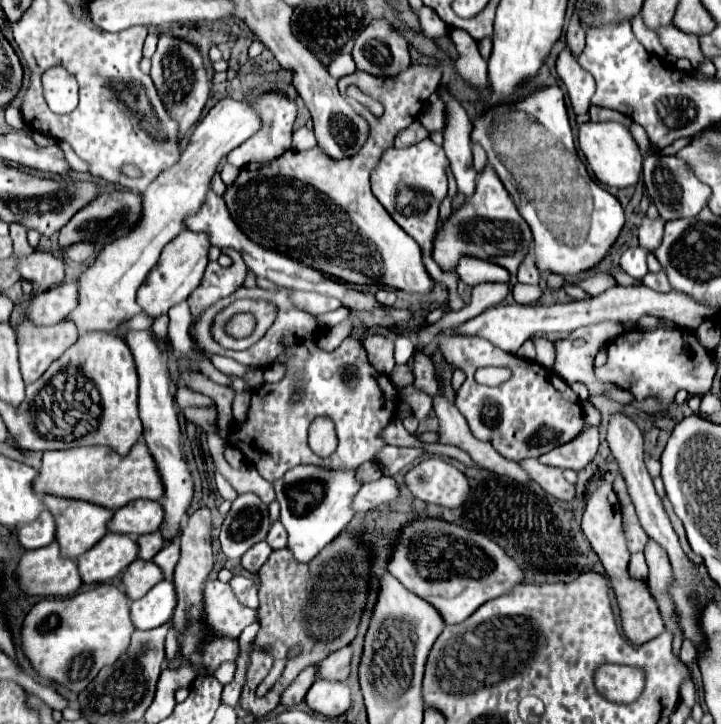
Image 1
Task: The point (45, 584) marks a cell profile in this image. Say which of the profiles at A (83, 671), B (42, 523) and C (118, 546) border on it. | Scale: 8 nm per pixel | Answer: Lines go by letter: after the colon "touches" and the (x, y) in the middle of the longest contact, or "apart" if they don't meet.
A: touches (60, 597)
B: touches (40, 546)
C: touches (79, 573)

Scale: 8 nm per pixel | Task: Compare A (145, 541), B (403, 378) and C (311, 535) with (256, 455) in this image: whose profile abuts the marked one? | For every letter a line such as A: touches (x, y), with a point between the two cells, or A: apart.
A: apart
B: touches (394, 384)
C: touches (314, 465)

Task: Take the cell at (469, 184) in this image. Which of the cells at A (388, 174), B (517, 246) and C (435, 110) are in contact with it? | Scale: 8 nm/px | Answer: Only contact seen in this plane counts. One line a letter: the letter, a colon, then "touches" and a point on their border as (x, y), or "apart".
A: touches (445, 155)
B: touches (475, 187)
C: touches (445, 109)

